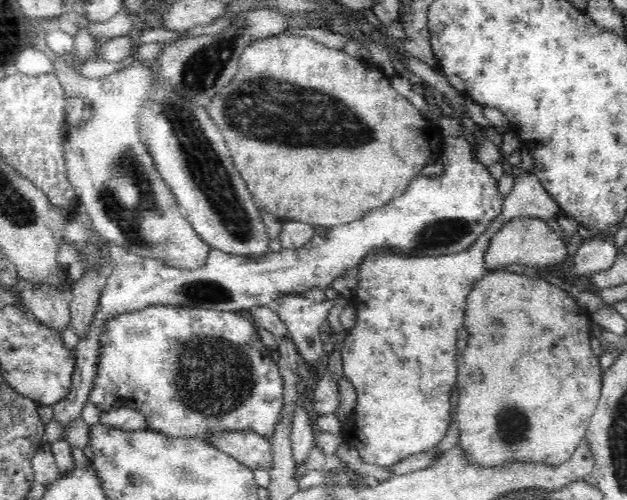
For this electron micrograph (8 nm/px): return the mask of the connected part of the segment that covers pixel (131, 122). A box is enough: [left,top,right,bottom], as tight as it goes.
[53,57,212,271]

